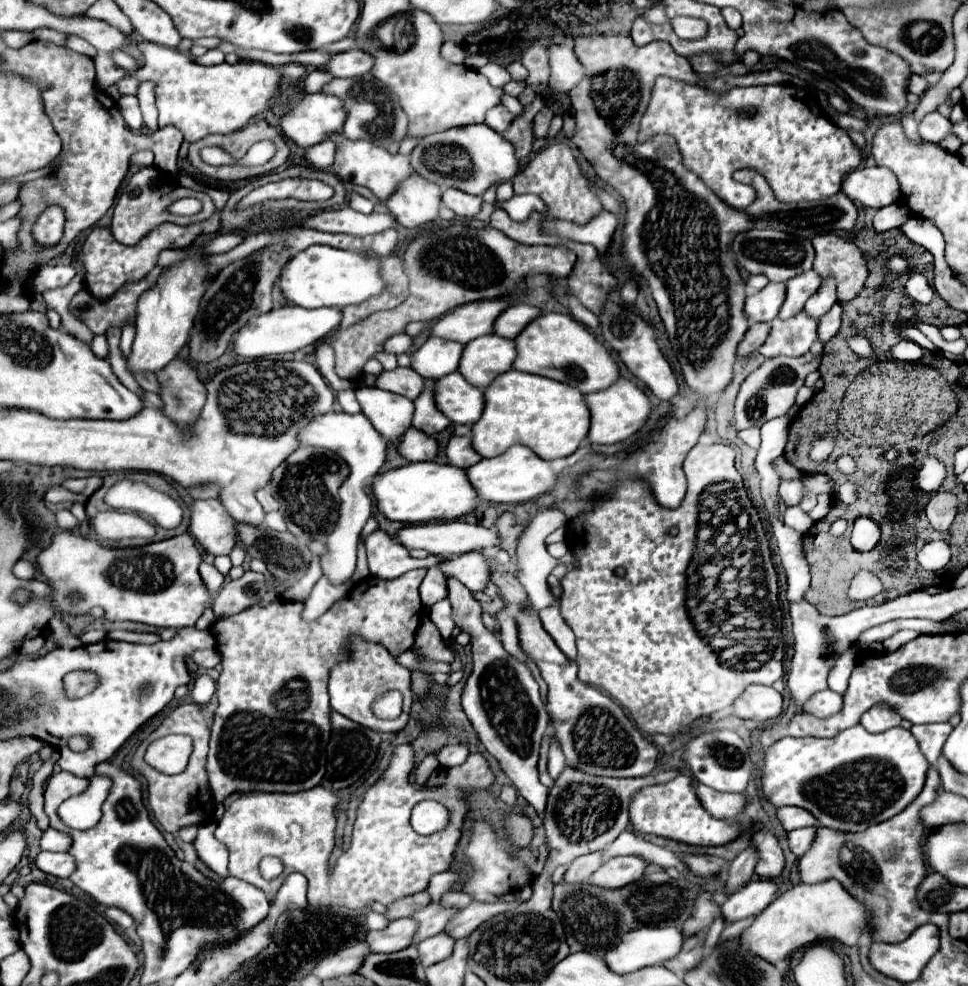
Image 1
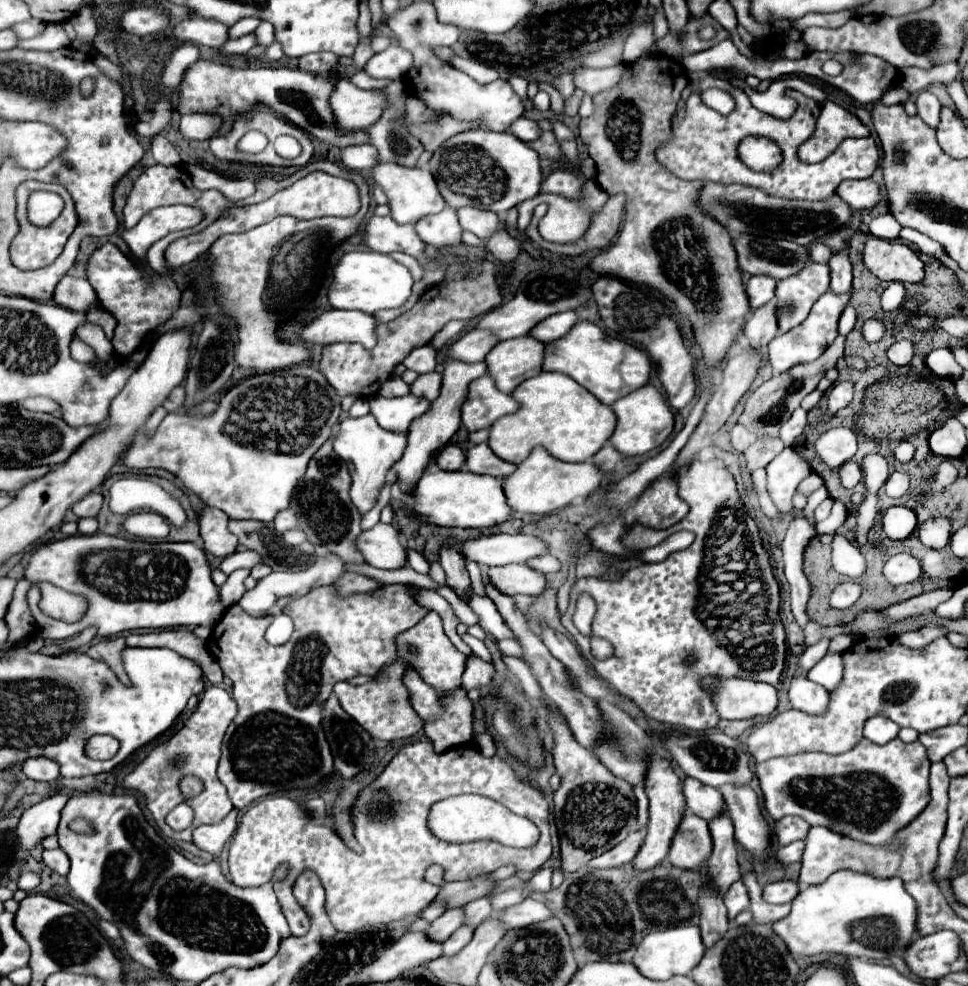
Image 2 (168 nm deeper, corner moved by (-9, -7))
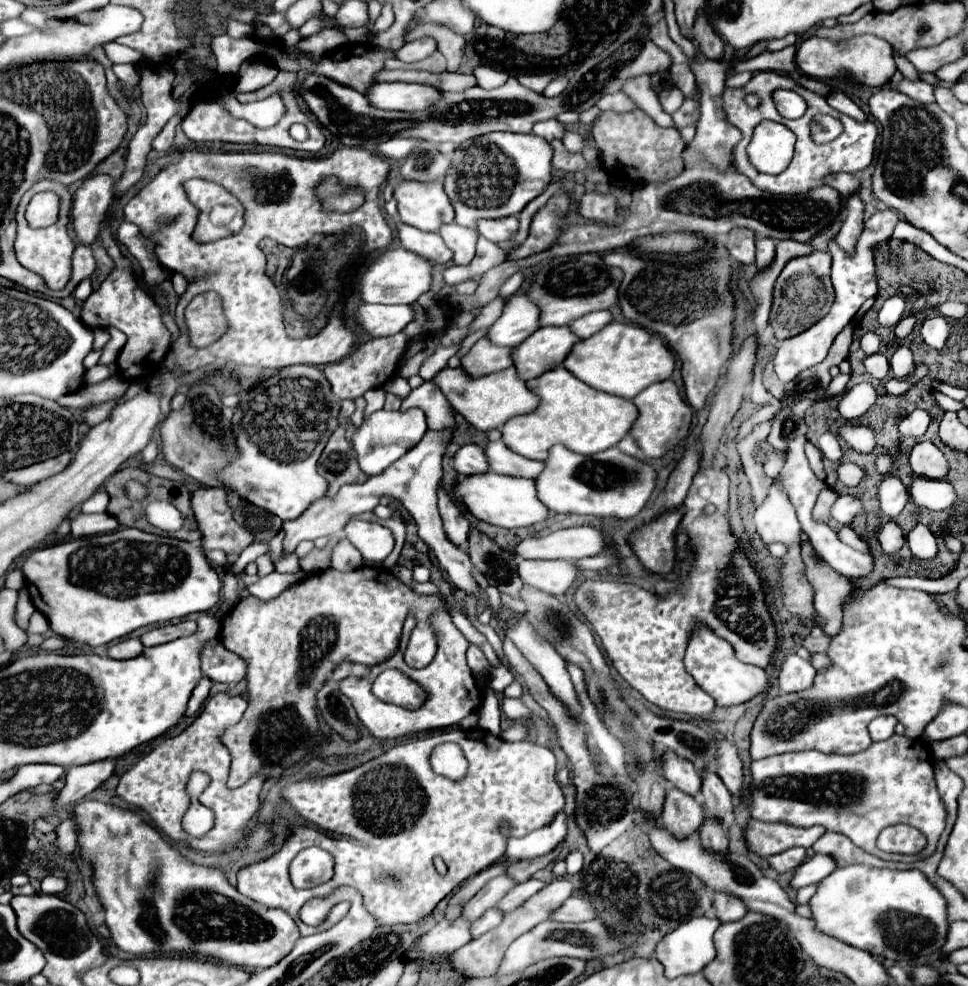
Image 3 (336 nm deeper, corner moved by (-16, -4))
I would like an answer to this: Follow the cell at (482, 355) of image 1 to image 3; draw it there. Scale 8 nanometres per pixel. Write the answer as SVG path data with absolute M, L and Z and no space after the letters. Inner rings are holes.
M540 327L534 331L512 349L512 363L518 379L528 381L560 365L576 339L578 337L572 335L568 327Z

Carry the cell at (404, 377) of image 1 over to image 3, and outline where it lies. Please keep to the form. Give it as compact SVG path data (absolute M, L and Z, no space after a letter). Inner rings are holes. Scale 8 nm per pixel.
M446 367L433 378L433 382L440 388L444 397L450 401L454 411L460 413L466 421L470 421L478 431L500 429L510 417L530 413L538 405L538 397L530 393L526 383L516 377L514 367L508 367L506 371L490 373L480 379L468 377L464 371L460 371L460 367Z

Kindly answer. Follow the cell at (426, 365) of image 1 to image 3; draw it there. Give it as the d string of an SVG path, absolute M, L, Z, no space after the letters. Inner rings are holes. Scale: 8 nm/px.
M514 295L506 301L504 313L488 329L486 337L498 347L516 347L538 329L538 309L526 295Z

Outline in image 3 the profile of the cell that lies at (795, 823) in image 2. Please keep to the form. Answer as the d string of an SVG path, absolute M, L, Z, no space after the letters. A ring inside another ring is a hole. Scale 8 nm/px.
M750 821L746 833L746 847L748 851L770 857L782 853L790 847L812 847L826 829L820 825L812 827L790 827L788 823L760 823Z

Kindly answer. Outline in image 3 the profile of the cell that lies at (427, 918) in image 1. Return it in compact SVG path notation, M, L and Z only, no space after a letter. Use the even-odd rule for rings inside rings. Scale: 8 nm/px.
M528 879L520 885L516 885L512 891L508 891L508 895L504 895L504 899L500 899L500 903L496 905L496 909L508 913L508 911L514 911L516 907L520 907L530 895L534 895L536 891L540 891L546 883L542 881L536 881L536 879Z

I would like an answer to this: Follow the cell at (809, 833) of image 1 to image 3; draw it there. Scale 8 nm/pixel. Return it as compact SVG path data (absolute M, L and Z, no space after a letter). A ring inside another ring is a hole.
M792 847L792 849L784 851L784 853L768 857L768 863L778 873L786 873L786 871L794 871L804 859L806 859L806 849L804 847Z

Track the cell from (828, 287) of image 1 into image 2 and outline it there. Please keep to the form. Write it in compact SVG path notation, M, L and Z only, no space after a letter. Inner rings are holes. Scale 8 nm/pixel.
M839 250L833 252L831 260L829 260L829 268L831 268L831 290L833 292L845 292L851 288L851 262L849 262L849 250Z

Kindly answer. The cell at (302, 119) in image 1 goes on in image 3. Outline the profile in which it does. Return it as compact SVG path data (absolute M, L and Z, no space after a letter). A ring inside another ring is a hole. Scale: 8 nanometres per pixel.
M372 83L364 97L372 107L388 111L424 111L440 99L440 93L418 83Z

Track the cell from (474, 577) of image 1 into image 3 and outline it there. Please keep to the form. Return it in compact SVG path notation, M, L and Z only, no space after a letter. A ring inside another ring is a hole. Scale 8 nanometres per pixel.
M520 561L520 579L528 587L536 587L550 595L562 595L576 579L576 567L568 561Z

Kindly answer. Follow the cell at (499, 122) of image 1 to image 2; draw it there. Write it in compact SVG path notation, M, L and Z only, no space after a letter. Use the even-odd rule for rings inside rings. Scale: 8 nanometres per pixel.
M517 118L517 122L513 122L509 126L509 132L515 134L517 138L525 140L525 142L533 142L541 136L541 128L537 126L537 122L527 120L527 118Z

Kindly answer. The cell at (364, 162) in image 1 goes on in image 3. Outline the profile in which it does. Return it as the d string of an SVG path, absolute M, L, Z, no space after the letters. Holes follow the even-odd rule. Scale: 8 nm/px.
M402 179L394 189L394 199L398 201L400 221L420 231L438 231L440 225L454 221L454 209L448 195L444 195L442 181L420 183Z

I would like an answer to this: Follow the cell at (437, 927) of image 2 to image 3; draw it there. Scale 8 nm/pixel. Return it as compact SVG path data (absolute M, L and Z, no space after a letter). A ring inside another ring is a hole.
M500 875L500 877L496 877L496 879L490 879L490 881L466 903L466 907L464 907L464 911L462 911L464 919L468 919L470 923L474 923L484 911L492 909L514 885L516 885L516 883L514 883L510 877L506 877L506 875Z

